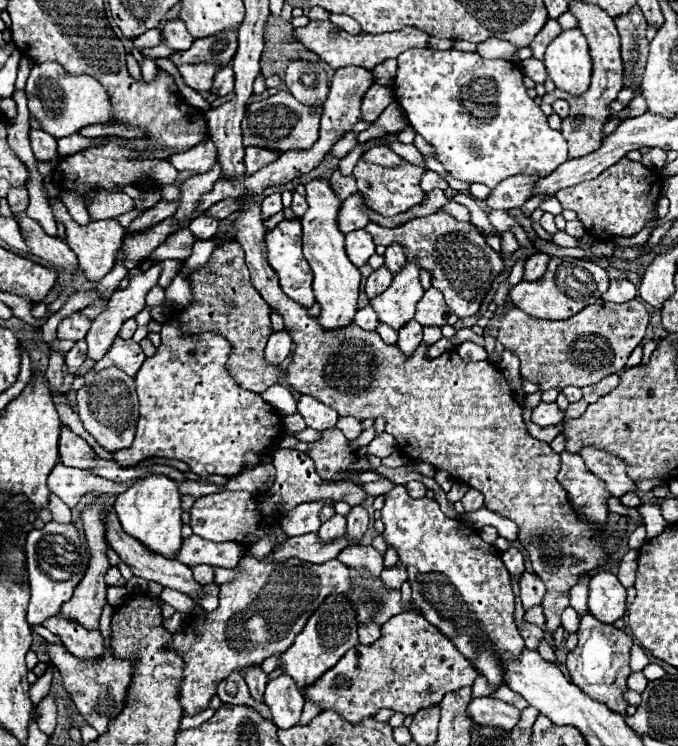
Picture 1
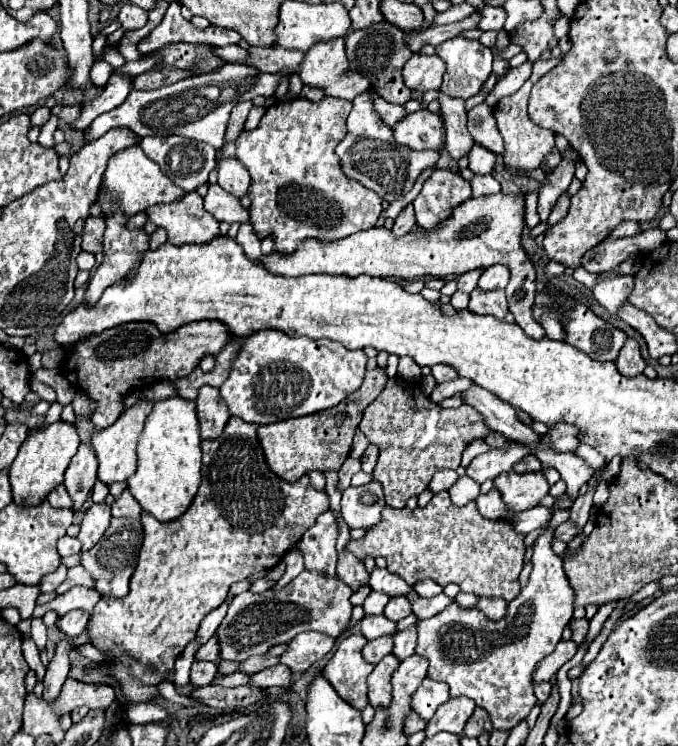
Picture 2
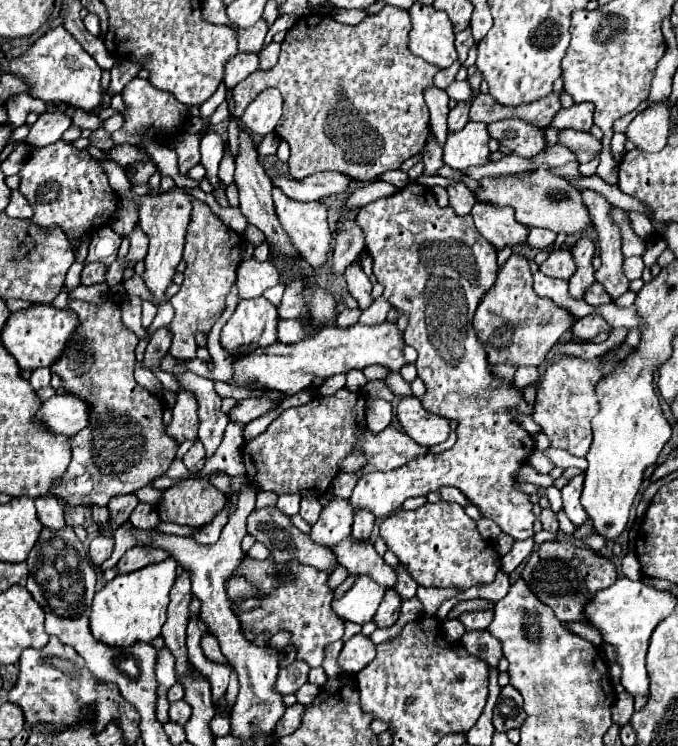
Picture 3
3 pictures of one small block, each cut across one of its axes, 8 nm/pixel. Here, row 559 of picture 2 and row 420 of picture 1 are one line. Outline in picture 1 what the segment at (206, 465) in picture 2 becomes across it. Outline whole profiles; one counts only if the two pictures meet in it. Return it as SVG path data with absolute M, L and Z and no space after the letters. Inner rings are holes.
M174 320L162 324L160 336L162 344L152 358L146 358L136 376L140 420L132 446L114 452L114 460L120 466L136 466L144 458L172 458L186 462L190 466L190 472L198 474L200 478L214 474L234 476L244 470L244 454L248 450L262 458L276 448L278 440L284 436L282 418L266 400L262 400L260 394L244 390L234 382L226 368L226 362L232 356L232 344L224 336L216 332L186 336Z

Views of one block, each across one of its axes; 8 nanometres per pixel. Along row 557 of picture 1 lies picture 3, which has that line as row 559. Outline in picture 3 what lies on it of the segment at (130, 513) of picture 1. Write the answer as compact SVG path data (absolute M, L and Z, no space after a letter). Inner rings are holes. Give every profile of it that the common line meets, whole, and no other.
M166 558L158 564L150 564L130 574L118 574L100 592L96 592L90 614L90 630L96 640L110 646L132 646L134 642L150 642L160 636L160 628L166 622L168 594L176 580L178 562Z

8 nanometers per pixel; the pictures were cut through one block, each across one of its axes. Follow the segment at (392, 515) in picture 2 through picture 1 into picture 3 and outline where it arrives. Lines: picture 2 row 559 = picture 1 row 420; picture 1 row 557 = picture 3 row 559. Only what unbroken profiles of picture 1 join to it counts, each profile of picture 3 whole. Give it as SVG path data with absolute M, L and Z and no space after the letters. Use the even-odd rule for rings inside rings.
M556 540L540 544L532 552L520 578L528 584L528 588L542 604L548 604L554 610L560 622L582 622L590 626L590 622L586 622L584 608L588 602L594 600L596 592L612 586L612 582L616 580L616 568L608 558L602 558L590 548Z

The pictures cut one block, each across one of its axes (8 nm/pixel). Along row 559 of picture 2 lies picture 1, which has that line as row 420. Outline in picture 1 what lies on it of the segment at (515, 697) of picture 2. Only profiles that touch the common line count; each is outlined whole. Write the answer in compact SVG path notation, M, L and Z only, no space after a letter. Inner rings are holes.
M540 402L534 410L532 410L532 422L538 424L538 426L554 426L558 422L562 422L564 414L558 410L556 402L552 404L546 404L546 402Z

